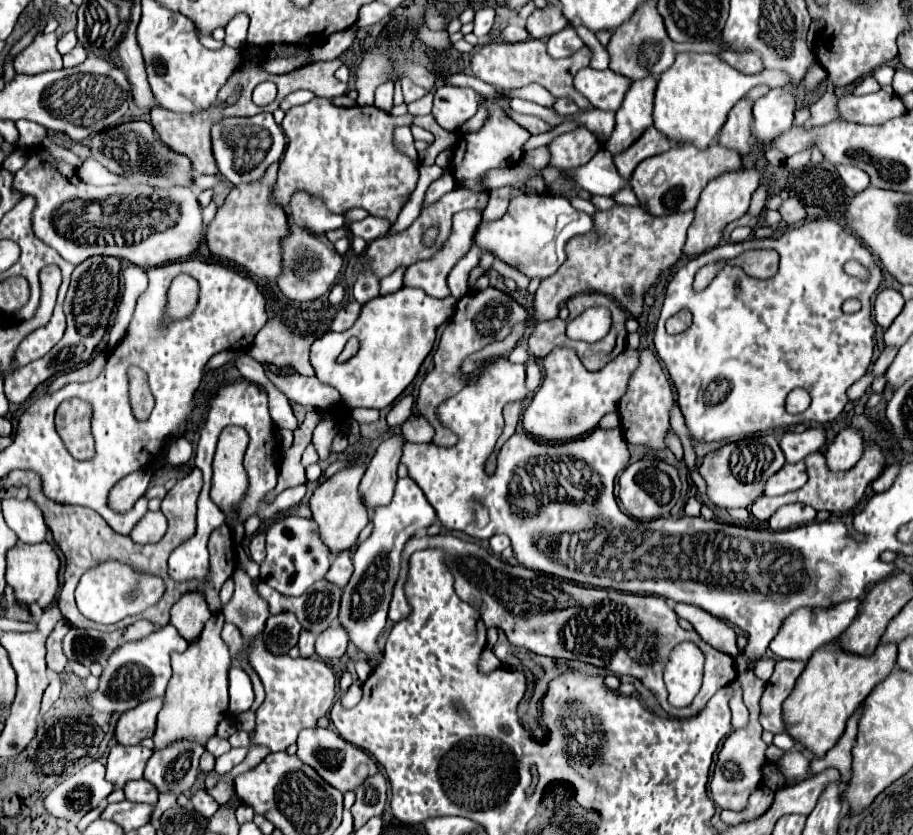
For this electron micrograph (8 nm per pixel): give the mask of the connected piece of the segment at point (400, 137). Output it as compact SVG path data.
M402 126L402 128L394 130L394 142L412 160L418 160L418 154L416 154L416 148L414 148L414 138L412 138L412 132L410 132L408 126Z

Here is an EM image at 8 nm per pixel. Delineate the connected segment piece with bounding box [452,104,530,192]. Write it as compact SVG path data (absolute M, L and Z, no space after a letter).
M488 104L490 108L490 120L478 130L478 132L472 132L472 134L464 134L458 144L454 146L454 152L452 152L452 168L454 168L454 178L458 184L470 188L470 190L482 190L480 186L480 176L490 170L490 168L500 168L500 166L506 166L506 164L514 164L514 156L516 156L516 162L520 162L524 150L524 142L528 140L528 130L524 130L520 124L516 124L514 120L510 118L504 118L500 108L494 106L494 104Z

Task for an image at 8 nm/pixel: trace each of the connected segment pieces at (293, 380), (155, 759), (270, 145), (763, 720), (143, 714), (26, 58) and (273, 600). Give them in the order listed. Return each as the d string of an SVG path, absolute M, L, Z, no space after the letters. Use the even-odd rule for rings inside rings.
M266 368L268 379L282 392L288 400L300 402L306 406L336 406L340 402L338 394L332 394L332 388L322 384L316 376L302 376L302 374L275 374Z
M192 740L172 742L172 746L164 746L164 750L154 750L146 764L144 778L160 792L188 792L196 782L202 752L204 746Z
M256 114L252 118L222 118L212 126L212 154L220 174L234 186L240 182L258 182L272 162L278 162L286 148L286 136L274 122L272 114Z
M776 660L776 670L768 680L760 700L760 724L764 730L770 730L772 734L786 730L782 704L792 694L792 688L804 666L806 664L798 660Z
M150 698L148 702L124 712L116 724L116 740L120 744L140 744L144 738L152 738L156 728L156 716L164 706L164 698Z
M40 32L30 46L26 46L16 58L14 58L14 70L18 74L38 74L48 70L60 70L62 68L62 56L56 50L58 36Z
M328 580L314 582L312 588L298 598L278 594L266 582L260 582L256 590L268 602L270 614L294 612L302 628L312 630L314 634L320 634L338 618L342 588L332 586Z

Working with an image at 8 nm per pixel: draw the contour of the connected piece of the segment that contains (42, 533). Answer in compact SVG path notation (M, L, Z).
M6 498L2 500L2 512L6 524L16 532L20 542L36 544L46 540L46 524L42 510L30 500L18 500L18 498Z

